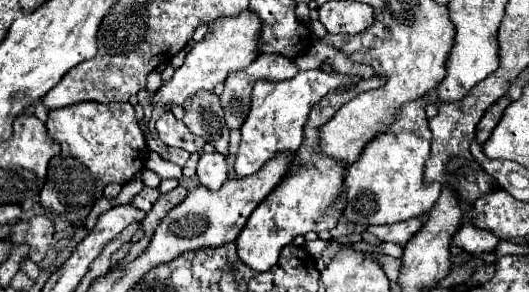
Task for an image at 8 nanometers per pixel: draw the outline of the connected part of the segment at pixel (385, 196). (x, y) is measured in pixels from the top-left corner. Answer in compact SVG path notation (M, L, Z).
M428 96L408 102L400 108L400 118L392 122L386 134L378 134L346 170L348 204L344 216L352 224L394 224L426 214L440 198L440 182L424 180L424 164L430 158L430 130L424 108L432 102Z

